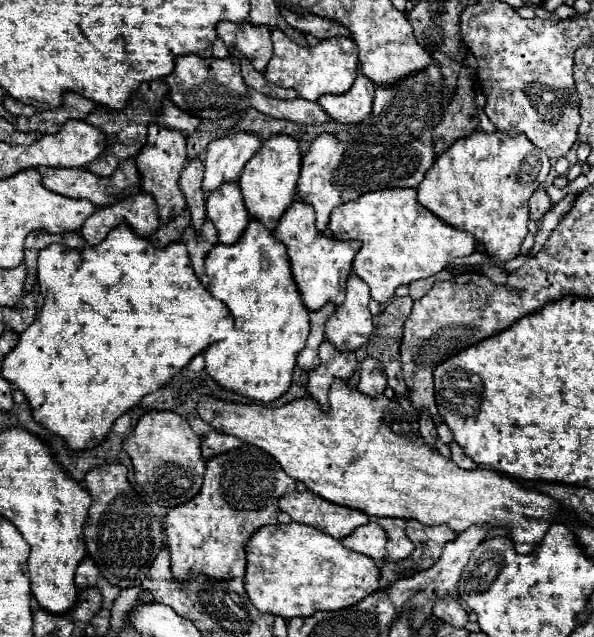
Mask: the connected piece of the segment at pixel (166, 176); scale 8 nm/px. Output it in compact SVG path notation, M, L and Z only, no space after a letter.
M154 123L148 127L148 141L142 147L142 151L134 157L134 161L136 161L136 169L142 175L142 189L148 191L150 195L154 195L154 199L158 203L160 219L168 221L176 213L180 213L186 205L186 199L178 185L180 169L186 163L186 137L180 135L180 131L168 131Z

